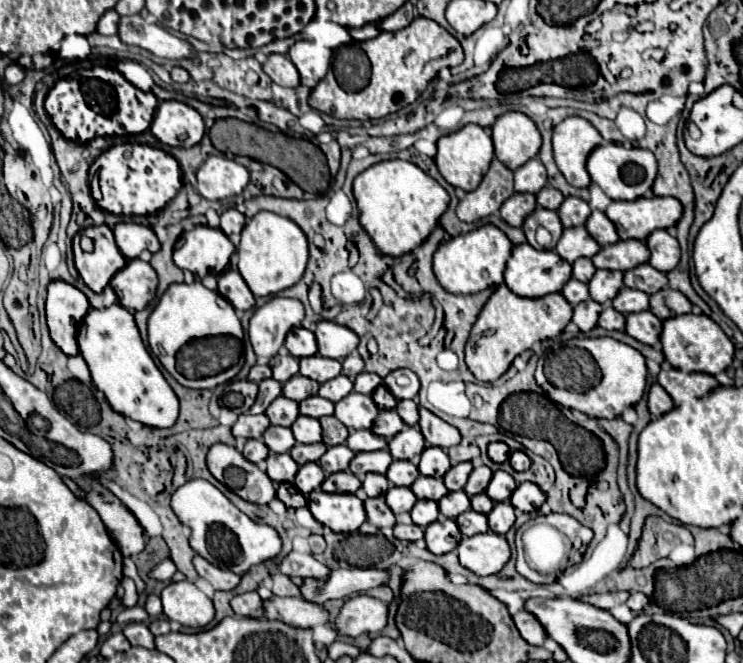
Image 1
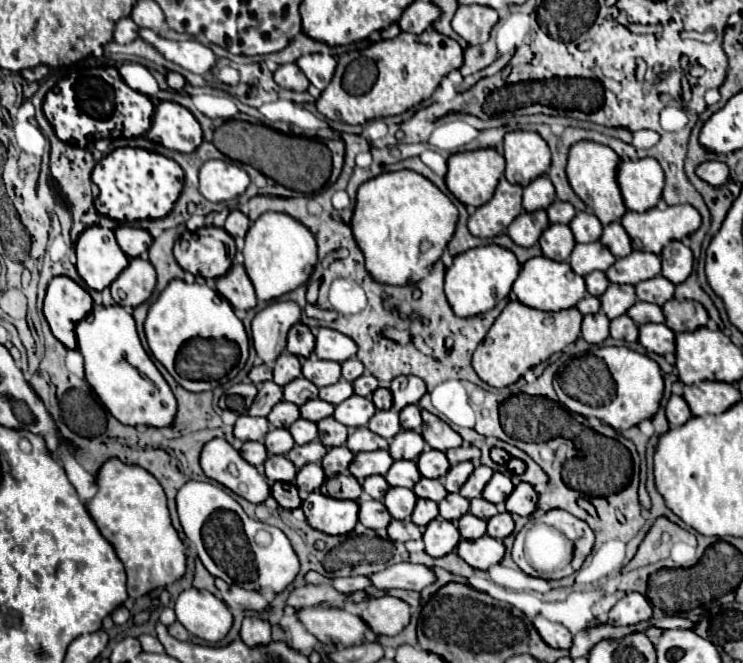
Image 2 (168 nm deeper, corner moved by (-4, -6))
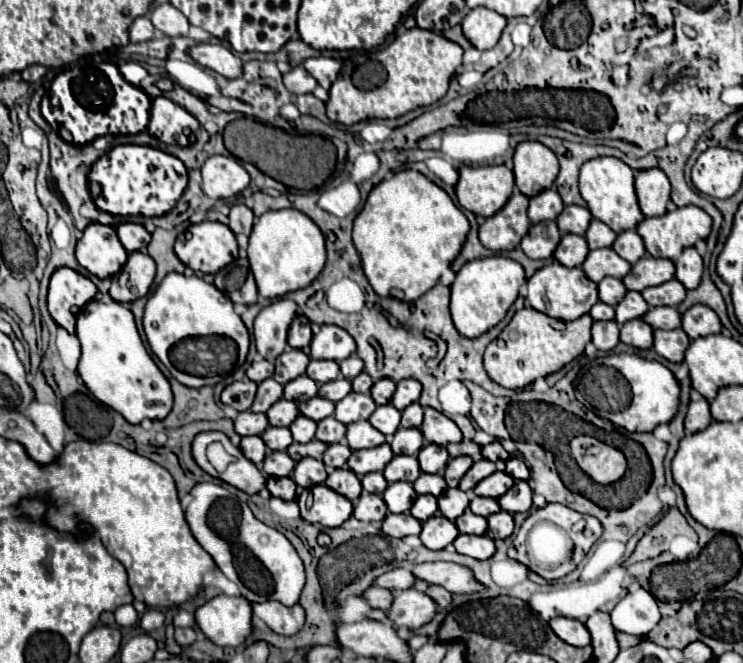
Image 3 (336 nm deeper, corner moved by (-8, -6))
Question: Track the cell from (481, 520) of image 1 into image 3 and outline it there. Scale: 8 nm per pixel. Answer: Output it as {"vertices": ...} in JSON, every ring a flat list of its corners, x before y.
{"vertices":[[467,509,457,521,455,521,457,529,461,533,467,533,467,535,485,535,487,533,487,519,475,515,471,509]]}

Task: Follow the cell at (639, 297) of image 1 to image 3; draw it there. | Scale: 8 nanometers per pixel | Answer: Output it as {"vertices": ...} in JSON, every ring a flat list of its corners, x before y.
{"vertices":[[651,307,643,317,645,323,649,323,653,329,677,329,681,327,681,315,679,311,671,307]]}

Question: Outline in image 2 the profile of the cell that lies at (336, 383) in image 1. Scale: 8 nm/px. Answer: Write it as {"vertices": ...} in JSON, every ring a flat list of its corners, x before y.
{"vertices":[[339,379,337,383,319,389,319,399,327,401,331,405,339,405,341,401,345,401,351,395,353,395,353,385,349,381,345,381,345,379]]}

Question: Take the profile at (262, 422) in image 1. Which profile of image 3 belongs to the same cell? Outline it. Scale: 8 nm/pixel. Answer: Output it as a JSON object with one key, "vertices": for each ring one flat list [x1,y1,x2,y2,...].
{"vertices":[[243,411,235,419,235,431,245,437,245,435,261,435,269,427,269,419,265,413,253,413,253,411]]}

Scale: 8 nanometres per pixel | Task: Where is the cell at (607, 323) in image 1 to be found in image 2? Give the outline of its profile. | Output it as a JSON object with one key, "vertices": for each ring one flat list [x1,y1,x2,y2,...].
{"vertices":[[621,315,611,321,611,337,633,343,639,337,639,327,635,325,635,321,629,315]]}

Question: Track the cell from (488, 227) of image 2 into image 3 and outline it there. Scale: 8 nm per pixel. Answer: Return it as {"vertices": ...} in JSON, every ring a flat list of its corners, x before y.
{"vertices":[[513,191,509,201,479,225,479,239,491,251,507,251,519,245,531,221,527,217,529,197]]}

